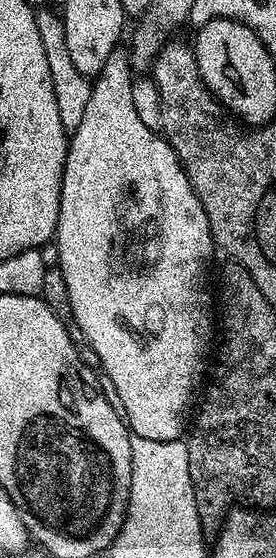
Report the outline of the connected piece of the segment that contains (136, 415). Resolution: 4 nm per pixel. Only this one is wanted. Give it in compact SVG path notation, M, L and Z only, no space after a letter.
M116 49L109 53L105 65L99 70L98 75L94 76L81 123L69 135L67 160L61 185L59 220L53 243L54 246L59 246L57 268L64 275L67 290L66 306L69 310L71 309L71 315L75 318L80 333L83 334L84 344L95 354L98 366L103 366L103 371L107 374L112 389L115 390L114 398L125 416L130 434L136 439L173 441L180 438L178 430L182 410L185 409L187 395L190 394L191 385L199 372L200 360L203 359L204 346L207 343L208 324L201 305L200 286L203 279L204 260L207 260L207 249L213 244L213 240L209 221L205 217L205 209L197 193L193 193L193 185L189 185L189 179L182 165L179 164L177 153L158 130L151 131L150 125L139 116L139 111L135 108L135 91L131 88L131 75L133 76L133 68L128 52Z

